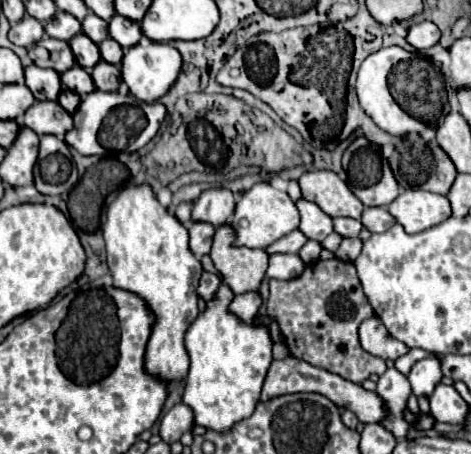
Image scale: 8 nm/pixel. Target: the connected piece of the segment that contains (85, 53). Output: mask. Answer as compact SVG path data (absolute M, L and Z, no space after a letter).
M85 34L73 36L73 40L69 40L69 46L81 68L93 68L101 60L97 44L93 40L89 40Z

